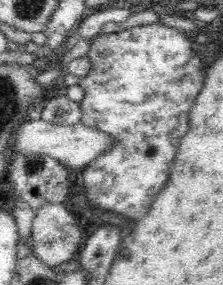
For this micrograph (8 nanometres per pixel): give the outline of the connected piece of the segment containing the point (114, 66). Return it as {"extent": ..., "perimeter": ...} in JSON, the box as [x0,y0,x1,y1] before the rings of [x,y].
{"extent":[77,21,205,220],"perimeter":[[[160,21],[156,24],[149,24],[149,26],[135,26],[134,28],[121,32],[100,34],[93,40],[86,56],[88,56],[91,61],[91,69],[86,76],[79,77],[77,83],[82,86],[85,91],[83,100],[80,102],[82,114],[80,121],[91,128],[97,128],[105,132],[105,134],[111,135],[111,137],[113,137],[113,146],[84,167],[81,175],[84,180],[85,194],[89,201],[93,200],[95,206],[101,206],[104,210],[117,212],[121,214],[121,216],[131,218],[131,220],[139,220],[139,218],[145,216],[145,212],[149,210],[149,206],[151,202],[153,202],[153,198],[157,196],[157,192],[161,192],[163,182],[169,180],[169,168],[171,168],[173,160],[175,160],[181,137],[185,136],[188,130],[189,110],[193,104],[193,100],[197,98],[201,86],[205,84],[205,77],[201,74],[201,60],[193,54],[193,50],[191,50],[191,40],[187,40],[185,34],[181,34],[181,32],[175,30],[175,28],[165,26],[165,24],[162,24]]]}

